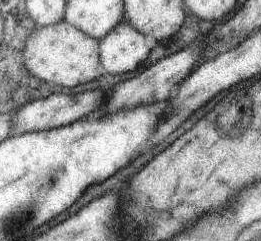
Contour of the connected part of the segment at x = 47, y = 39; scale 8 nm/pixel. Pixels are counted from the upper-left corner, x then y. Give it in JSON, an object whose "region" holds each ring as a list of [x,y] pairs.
{"region":[[[66,19],[59,24],[37,27],[28,39],[25,61],[31,73],[53,85],[74,88],[101,77],[100,40],[91,37]]]}

